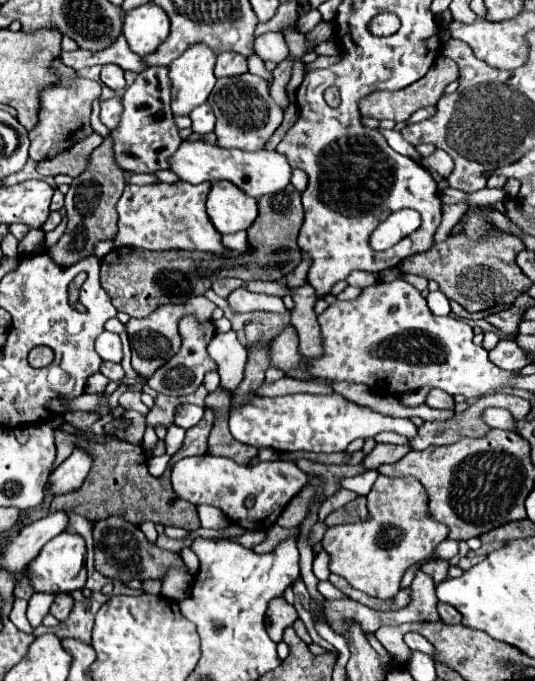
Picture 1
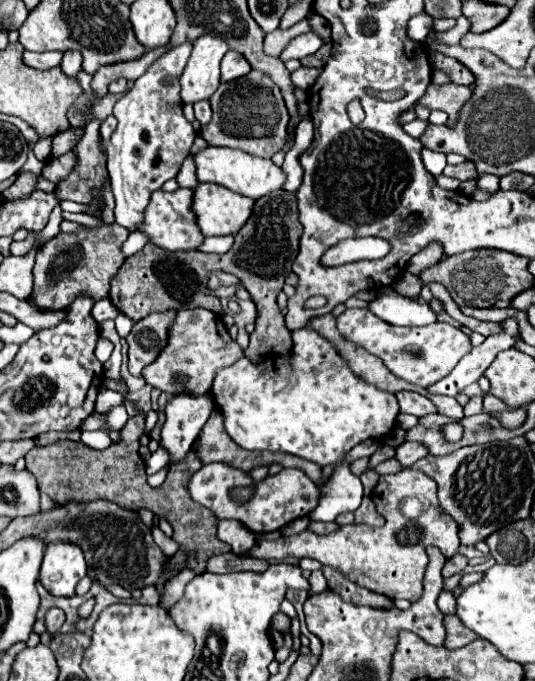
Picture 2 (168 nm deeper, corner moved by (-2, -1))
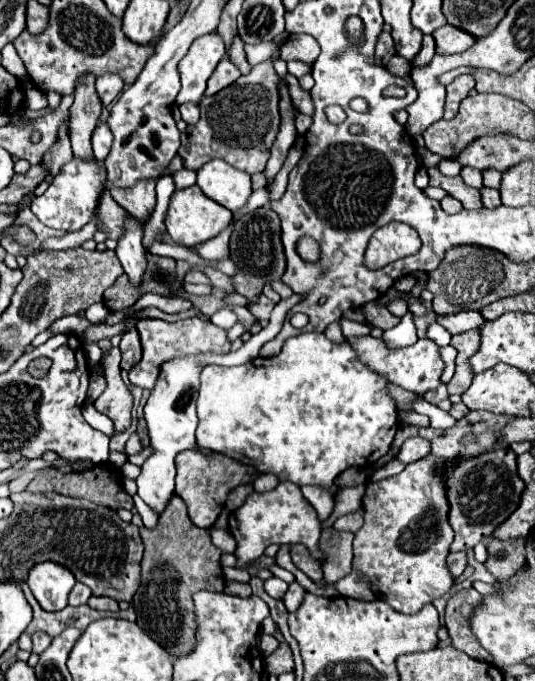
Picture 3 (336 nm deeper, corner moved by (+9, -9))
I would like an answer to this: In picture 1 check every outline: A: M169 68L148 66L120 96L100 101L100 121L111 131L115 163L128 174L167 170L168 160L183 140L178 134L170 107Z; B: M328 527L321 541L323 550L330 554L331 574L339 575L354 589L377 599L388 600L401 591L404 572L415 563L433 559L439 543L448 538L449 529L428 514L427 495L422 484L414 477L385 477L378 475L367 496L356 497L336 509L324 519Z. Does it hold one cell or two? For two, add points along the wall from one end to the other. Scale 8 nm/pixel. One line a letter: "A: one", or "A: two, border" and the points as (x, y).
A: two, border (120, 95), (122, 111), (117, 126), (111, 131)
B: two, border (367, 496), (364, 519), (328, 527)

